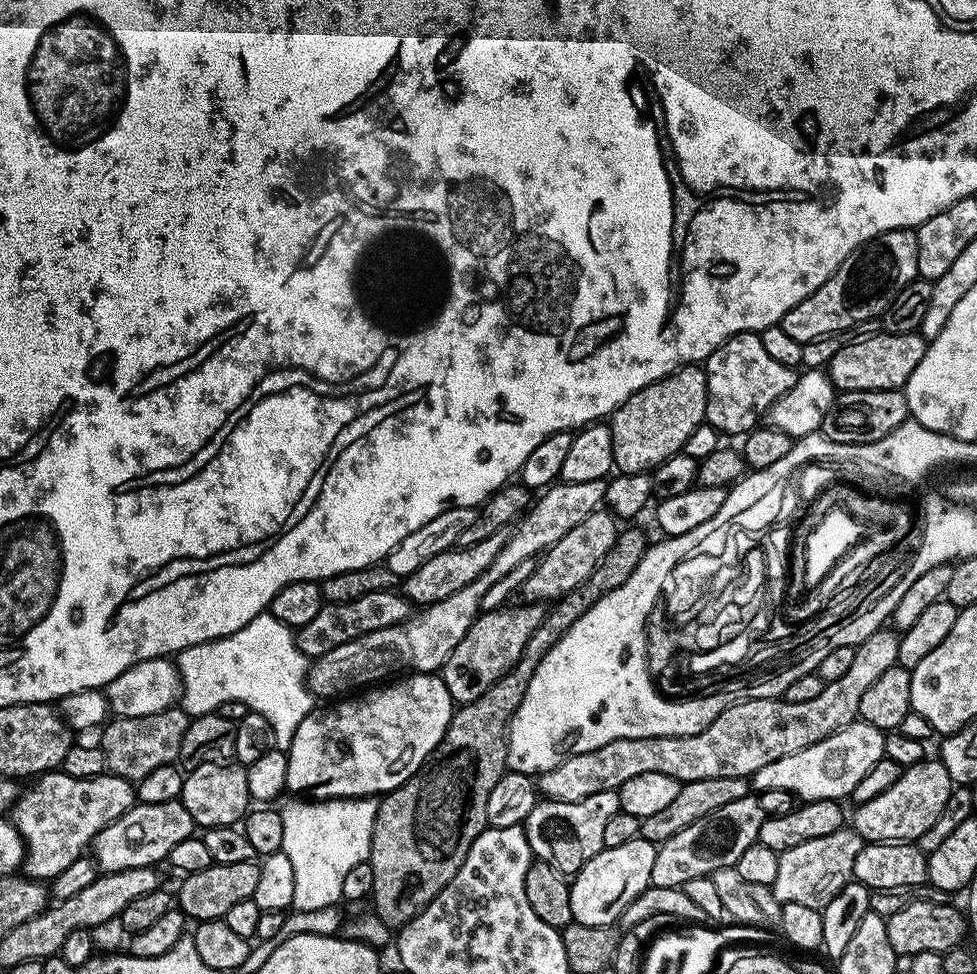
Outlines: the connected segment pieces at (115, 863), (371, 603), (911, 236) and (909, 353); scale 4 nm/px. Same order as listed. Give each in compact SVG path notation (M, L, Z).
M179 800L158 802L157 804L133 804L126 814L110 822L98 833L90 845L90 855L101 873L117 872L127 868L150 868L167 861L170 850L178 842L194 835L194 825L190 810Z
M399 591L366 594L366 598L358 598L355 602L329 604L327 602L318 610L318 614L306 626L295 629L297 653L302 657L315 658L322 654L330 654L334 646L342 646L342 642L350 642L354 638L362 638L362 634L370 634L374 630L386 630L386 626L394 626L413 615L414 608L409 600Z
M899 228L883 232L882 235L874 237L866 244L861 244L845 258L842 266L834 270L834 274L814 294L810 294L798 306L794 306L780 319L780 328L792 339L797 346L805 346L811 340L820 340L831 332L844 332L847 328L856 328L867 320L879 321L884 312L906 290L910 281L918 277L918 238L915 231L910 228Z
M883 330L877 336L856 340L845 348L840 348L826 365L828 380L837 393L869 392L870 390L900 390L914 374L914 366L922 362L926 341L919 332L910 334L890 334Z

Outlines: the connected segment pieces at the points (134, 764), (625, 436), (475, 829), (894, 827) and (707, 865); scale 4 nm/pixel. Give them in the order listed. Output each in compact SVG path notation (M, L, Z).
M180 706L167 708L158 714L142 714L138 718L118 716L109 719L103 725L98 739L98 747L106 754L107 771L123 780L138 782L146 778L146 774L158 770L158 766L176 764L189 723L188 713Z
M690 364L677 368L675 372L668 373L662 379L655 380L630 398L626 398L626 402L622 402L622 406L618 406L612 413L608 424L610 438L614 438L615 471L620 474L651 473L659 464L666 462L666 458L684 451L686 438L690 438L690 434L694 434L694 430L698 430L698 426L705 423L707 397L703 367L700 364Z
M628 526L621 531L615 546L608 551L606 558L602 558L594 574L590 574L590 578L582 582L582 586L574 586L574 590L561 596L551 605L550 610L545 611L538 630L534 630L530 642L526 642L526 650L522 650L522 658L518 658L511 670L498 678L498 682L494 682L494 686L490 686L486 694L482 694L482 698L474 698L474 702L461 704L453 711L442 742L438 742L435 750L424 759L421 768L406 783L387 793L377 803L372 845L366 863L374 870L370 904L374 906L372 908L376 917L387 928L399 930L410 923L446 887L450 878L454 878L454 874L462 870L462 862L466 862L466 854L470 854L474 838L478 838L478 834L482 834L488 827L486 802L490 798L490 790L494 790L498 778L502 778L508 768L508 725L512 723L512 716L526 694L526 686L530 686L530 678L534 678L534 670L545 654L567 634L570 626L574 626L574 622L578 622L578 618L582 618L582 614L586 614L586 610L594 606L594 602L610 594L610 590L618 590L618 586L622 586L622 582L626 582L626 578L635 573L638 562L650 547L650 540L632 527L636 526Z
M925 758L917 764L909 764L901 771L898 782L894 782L894 786L890 786L890 790L885 790L883 794L878 794L878 798L870 798L870 802L859 805L853 816L851 813L851 827L865 842L919 841L920 836L926 834L926 830L930 830L930 826L934 826L938 814L942 814L942 809L946 807L946 798L950 798L953 787L950 774L940 759Z
M755 795L738 798L738 802L729 802L714 814L678 830L674 838L659 845L654 858L652 871L653 888L683 888L690 878L712 876L723 868L735 868L738 858L750 850L750 846L760 839L760 827L766 818L766 812L760 809Z

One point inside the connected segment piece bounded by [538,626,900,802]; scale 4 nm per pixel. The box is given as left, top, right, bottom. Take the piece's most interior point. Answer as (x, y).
(750, 734)

